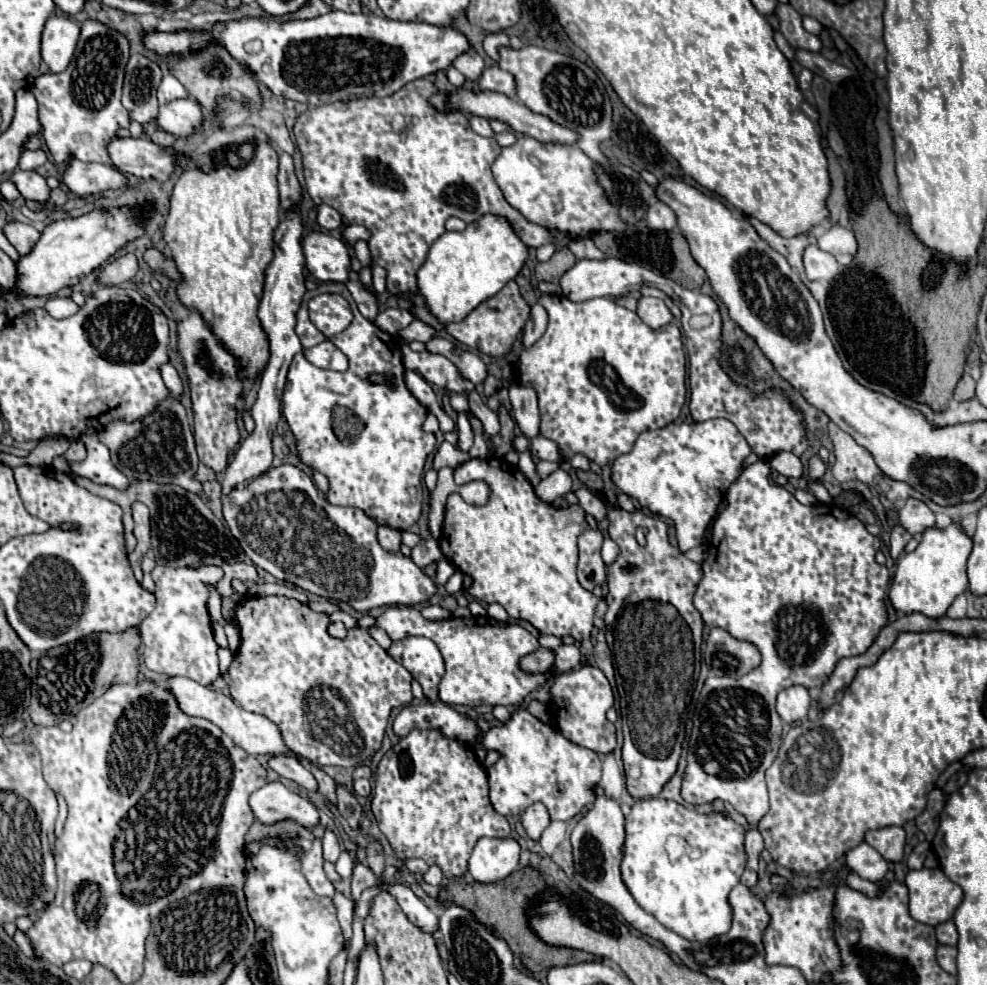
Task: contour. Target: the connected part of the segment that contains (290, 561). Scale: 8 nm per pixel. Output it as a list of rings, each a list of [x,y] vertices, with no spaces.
[[[280,465],[256,477],[248,487],[234,489],[222,497],[224,519],[228,529],[242,545],[246,557],[260,569],[266,569],[278,581],[292,583],[312,595],[330,601],[348,603],[354,611],[366,613],[374,607],[388,605],[418,605],[428,603],[436,593],[434,581],[404,555],[390,553],[378,545],[378,523],[372,521],[362,509],[332,505],[324,493],[314,485],[312,477],[294,465]]]

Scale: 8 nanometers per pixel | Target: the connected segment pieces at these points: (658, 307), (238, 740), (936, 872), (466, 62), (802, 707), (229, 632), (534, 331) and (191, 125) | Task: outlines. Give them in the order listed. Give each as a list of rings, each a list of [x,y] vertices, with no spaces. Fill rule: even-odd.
[[[640,297],[636,313],[652,329],[660,329],[672,321],[672,315],[670,315],[668,307],[664,305],[664,301],[654,299],[654,297]]]
[[[168,677],[166,689],[170,689],[170,693],[178,701],[178,707],[186,715],[202,717],[202,719],[212,721],[228,737],[232,737],[234,743],[240,745],[246,753],[250,753],[250,755],[280,755],[280,753],[286,753],[288,751],[288,747],[284,745],[284,741],[280,737],[278,727],[270,719],[266,719],[262,715],[256,715],[256,713],[250,713],[250,711],[244,711],[230,697],[226,697],[226,695],[222,695],[222,693],[210,689],[210,687],[204,687],[204,685],[192,681],[188,677]]]
[[[942,869],[908,871],[904,883],[910,893],[910,915],[926,925],[940,925],[952,919],[962,901],[962,889]]]
[[[470,47],[470,49],[464,51],[462,55],[458,55],[452,65],[454,65],[466,79],[472,79],[472,81],[476,81],[476,79],[482,75],[482,71],[484,71],[484,59],[480,57],[480,53],[478,53],[474,47]]]
[[[794,685],[778,693],[776,711],[784,723],[794,723],[794,721],[802,721],[808,717],[810,705],[812,705],[812,697],[808,689],[802,685]]]
[[[229,622],[224,627],[224,632],[228,640],[228,648],[230,649],[230,651],[236,652],[241,643],[238,629],[234,624]]]
[[[540,303],[532,305],[532,313],[530,313],[530,317],[526,321],[526,327],[524,327],[524,333],[522,333],[522,343],[524,343],[526,349],[542,337],[542,333],[546,331],[546,325],[548,325],[546,309]]]
[[[192,97],[178,99],[166,105],[160,105],[156,123],[160,129],[174,137],[186,137],[200,129],[202,123],[202,109],[200,103]]]

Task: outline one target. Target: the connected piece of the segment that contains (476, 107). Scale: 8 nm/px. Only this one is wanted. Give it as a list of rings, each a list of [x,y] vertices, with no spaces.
[[[458,91],[454,95],[448,97],[448,101],[444,101],[440,95],[434,95],[432,97],[432,105],[438,107],[438,109],[444,109],[444,107],[450,107],[450,109],[458,109],[458,111],[464,111],[464,113],[470,113],[470,115],[478,115],[478,117],[486,117],[486,119],[500,119],[504,123],[508,123],[514,131],[518,133],[524,133],[524,135],[530,135],[538,141],[552,141],[552,143],[572,143],[576,141],[576,133],[562,127],[562,125],[556,125],[552,123],[548,117],[544,115],[538,115],[538,113],[532,113],[526,105],[522,105],[520,101],[512,101],[508,99],[506,95],[500,95],[500,93],[490,93],[490,91],[480,91],[480,93],[472,93],[472,91]]]

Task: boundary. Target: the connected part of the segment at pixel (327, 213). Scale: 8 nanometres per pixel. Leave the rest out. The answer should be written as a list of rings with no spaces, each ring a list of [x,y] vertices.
[[[320,205],[316,221],[318,221],[320,227],[330,231],[330,229],[338,229],[342,225],[342,215],[334,207],[330,207],[330,205]]]

